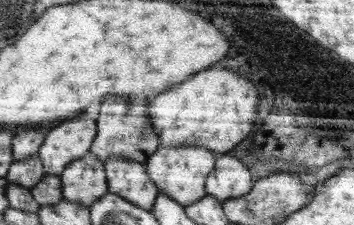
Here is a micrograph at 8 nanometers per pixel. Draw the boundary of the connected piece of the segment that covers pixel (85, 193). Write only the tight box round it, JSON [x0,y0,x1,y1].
[60,153,108,208]

